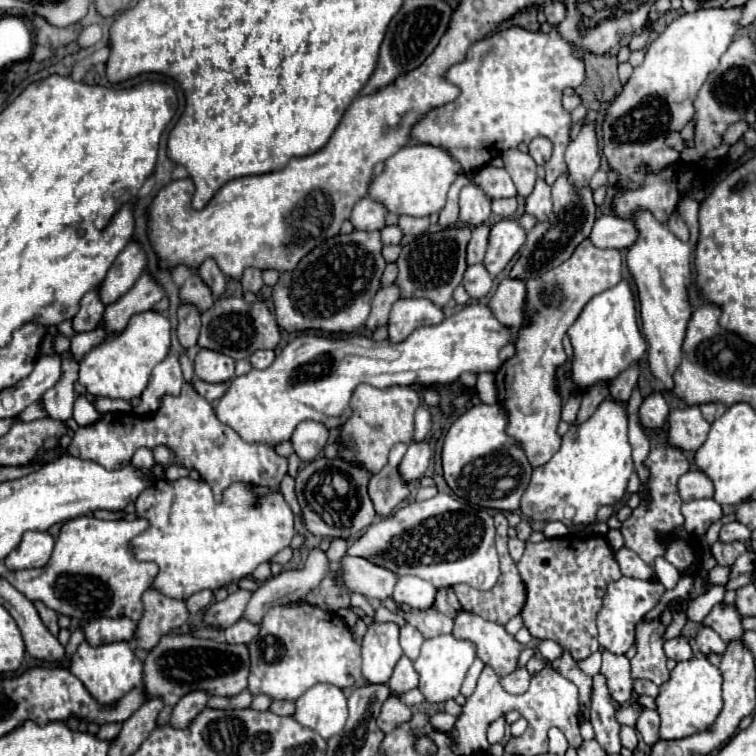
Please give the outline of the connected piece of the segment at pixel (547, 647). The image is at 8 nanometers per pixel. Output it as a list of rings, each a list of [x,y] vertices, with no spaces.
[[[547,639],[539,641],[539,651],[549,661],[555,661],[555,659],[559,659],[563,655],[563,649],[555,641],[547,641]]]

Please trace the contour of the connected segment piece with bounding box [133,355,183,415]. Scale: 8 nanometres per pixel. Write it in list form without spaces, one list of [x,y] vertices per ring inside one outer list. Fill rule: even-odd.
[[[167,355],[151,375],[151,381],[147,389],[141,395],[141,405],[137,405],[133,411],[137,415],[149,415],[155,413],[161,405],[161,399],[165,395],[179,395],[183,387],[183,375],[181,375],[181,363],[177,355]]]

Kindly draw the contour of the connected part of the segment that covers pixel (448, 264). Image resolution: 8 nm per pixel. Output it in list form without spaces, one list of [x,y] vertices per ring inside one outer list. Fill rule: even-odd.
[[[447,227],[439,231],[429,231],[421,237],[415,237],[411,243],[403,245],[401,255],[397,259],[399,275],[395,279],[397,287],[401,287],[401,297],[429,299],[443,309],[447,301],[453,297],[453,291],[461,283],[463,273],[467,269],[465,247],[469,239],[471,239],[469,227]]]

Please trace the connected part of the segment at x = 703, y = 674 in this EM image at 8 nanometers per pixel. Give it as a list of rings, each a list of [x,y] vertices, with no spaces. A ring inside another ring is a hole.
[[[693,657],[677,663],[677,667],[669,673],[669,679],[659,687],[659,695],[655,697],[657,713],[661,717],[659,739],[683,739],[701,729],[707,729],[723,707],[721,683],[723,677],[719,669],[711,665],[707,657]]]

